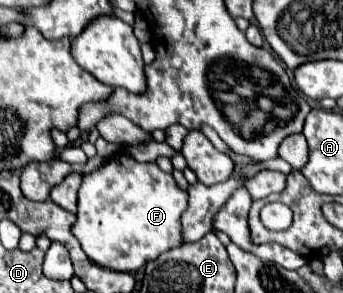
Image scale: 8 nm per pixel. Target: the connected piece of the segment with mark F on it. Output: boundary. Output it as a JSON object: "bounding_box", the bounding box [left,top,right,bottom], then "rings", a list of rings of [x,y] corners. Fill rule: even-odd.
{"bounding_box":[71,157,187,271],"rings":[[[111,157],[105,165],[97,171],[83,175],[83,183],[77,193],[77,221],[71,227],[71,233],[79,239],[87,257],[107,269],[113,271],[137,271],[145,267],[151,259],[157,259],[163,251],[183,245],[183,231],[181,231],[181,215],[187,211],[187,191],[179,189],[173,175],[163,173],[157,163],[139,163],[129,161],[125,167],[121,157]]]}

